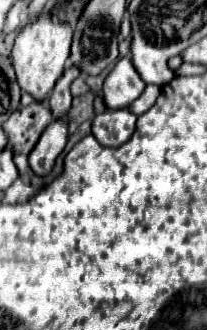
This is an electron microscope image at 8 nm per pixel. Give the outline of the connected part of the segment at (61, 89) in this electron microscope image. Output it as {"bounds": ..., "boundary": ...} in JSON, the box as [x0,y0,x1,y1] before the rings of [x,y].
{"bounds":[49,65,81,117],"boundary":[[[69,65],[65,73],[57,79],[55,89],[49,97],[49,107],[53,111],[53,117],[65,117],[71,107],[71,83],[81,75],[81,69],[75,65]]]}

